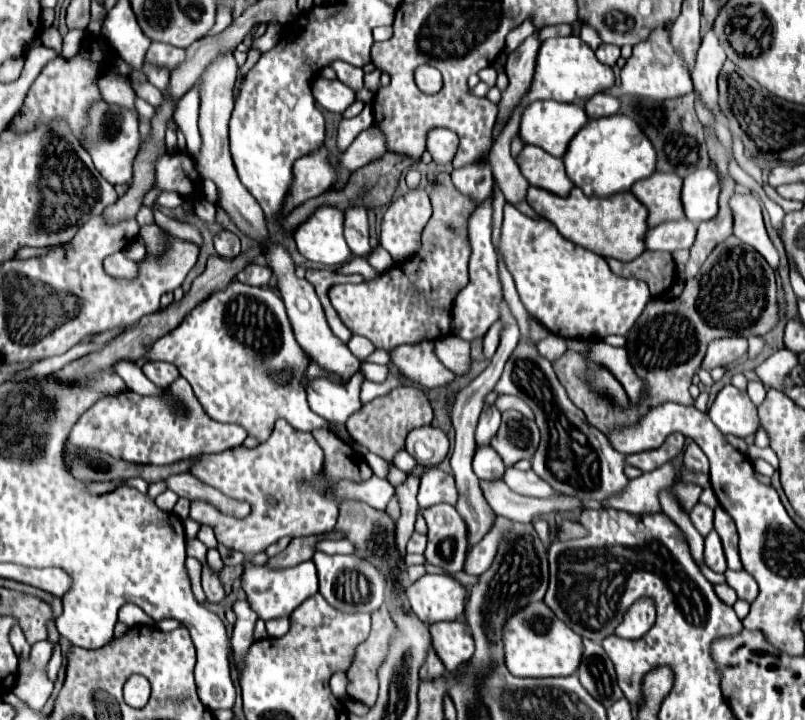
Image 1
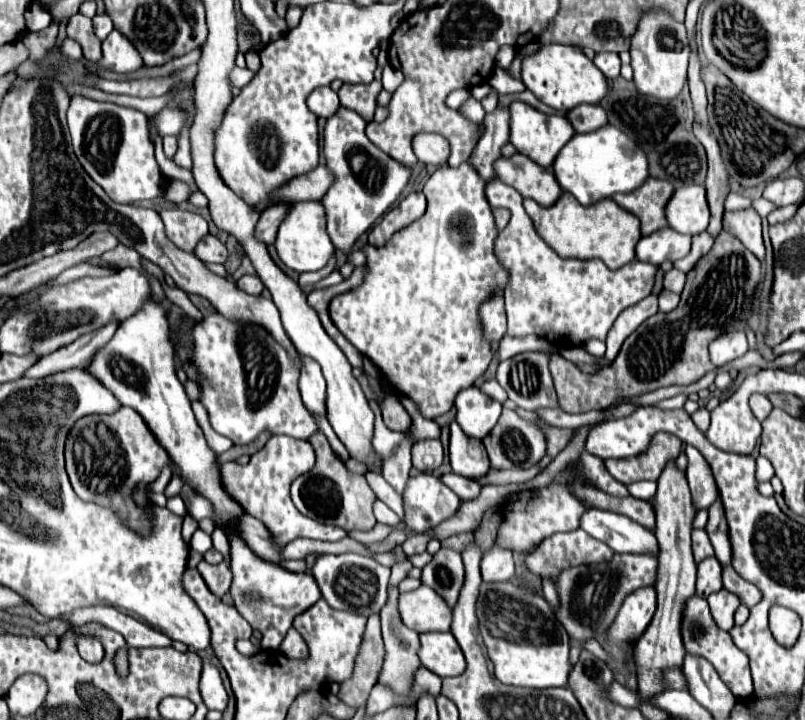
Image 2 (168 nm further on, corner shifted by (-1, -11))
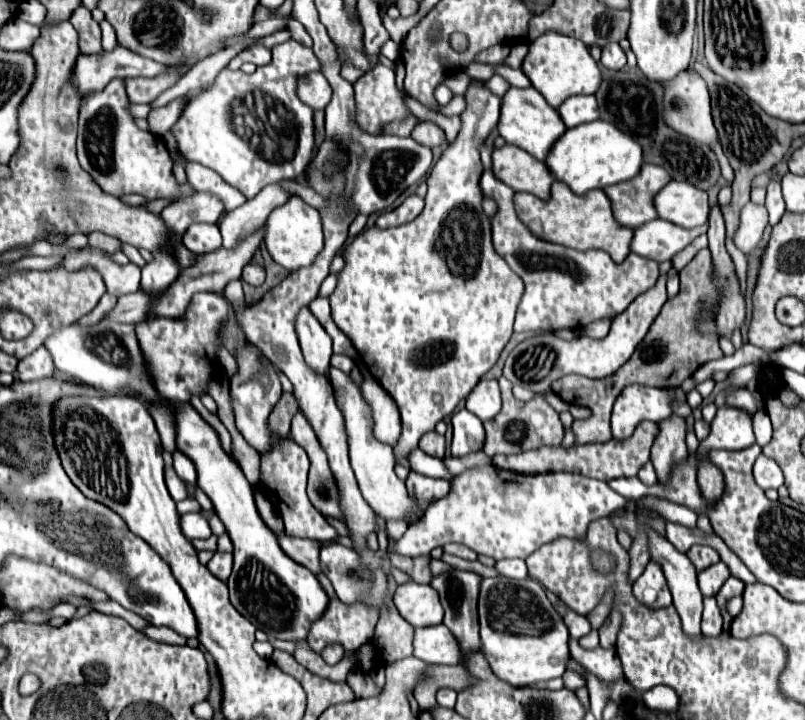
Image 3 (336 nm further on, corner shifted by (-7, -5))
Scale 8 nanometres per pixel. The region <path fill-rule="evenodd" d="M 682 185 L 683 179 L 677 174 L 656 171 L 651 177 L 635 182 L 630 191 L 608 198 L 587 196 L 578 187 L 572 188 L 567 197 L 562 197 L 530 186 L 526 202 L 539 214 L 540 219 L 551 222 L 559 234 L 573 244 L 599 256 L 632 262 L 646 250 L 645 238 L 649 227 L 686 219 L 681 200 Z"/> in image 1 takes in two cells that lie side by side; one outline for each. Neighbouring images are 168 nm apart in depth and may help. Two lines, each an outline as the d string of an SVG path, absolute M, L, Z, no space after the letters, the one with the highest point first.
M656 171L651 177L635 182L631 192L646 206L648 211L647 225L651 228L662 222L678 221L686 219L681 200L683 179L677 174Z
M530 186L526 202L539 214L540 219L557 227L563 238L596 252L599 256L632 262L646 250L645 238L650 227L647 225L648 211L631 191L599 198L587 196L583 190L574 187L567 197L562 197L543 188Z

